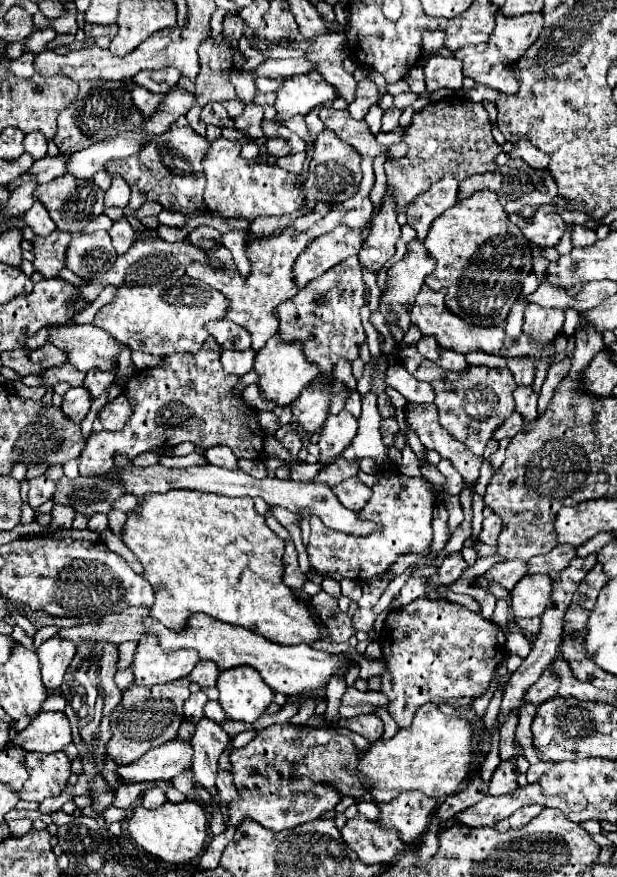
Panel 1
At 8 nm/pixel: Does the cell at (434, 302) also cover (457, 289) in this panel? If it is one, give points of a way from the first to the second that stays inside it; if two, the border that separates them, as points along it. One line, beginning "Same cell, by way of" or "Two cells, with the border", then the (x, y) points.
Two cells, with the border (425, 284), (433, 290), (445, 289), (446, 307), (452, 313), (459, 315), (466, 323), (480, 327), (495, 327), (505, 323)

